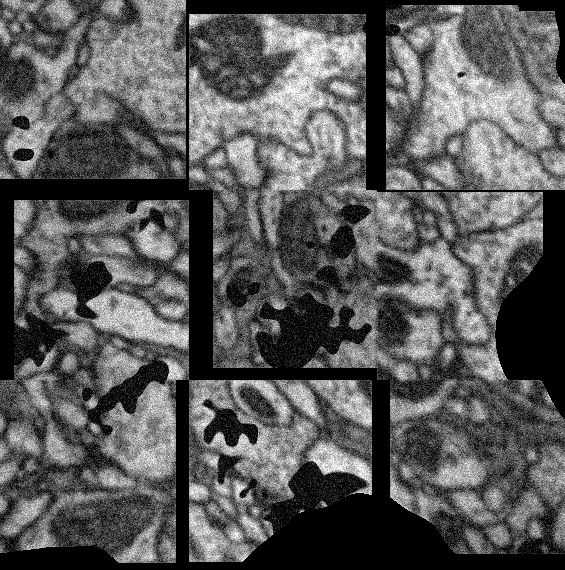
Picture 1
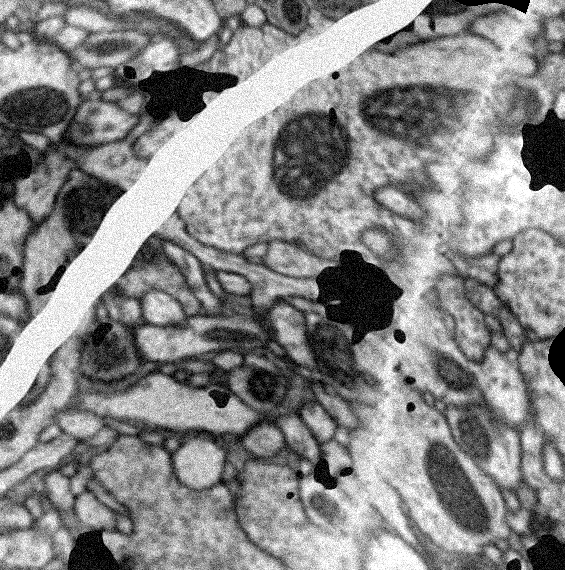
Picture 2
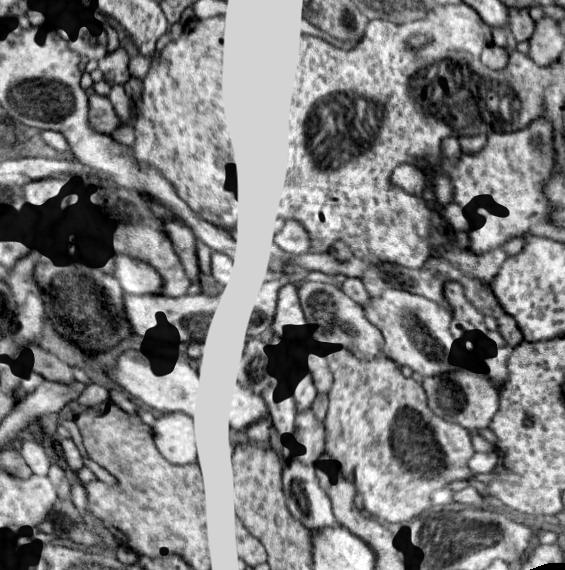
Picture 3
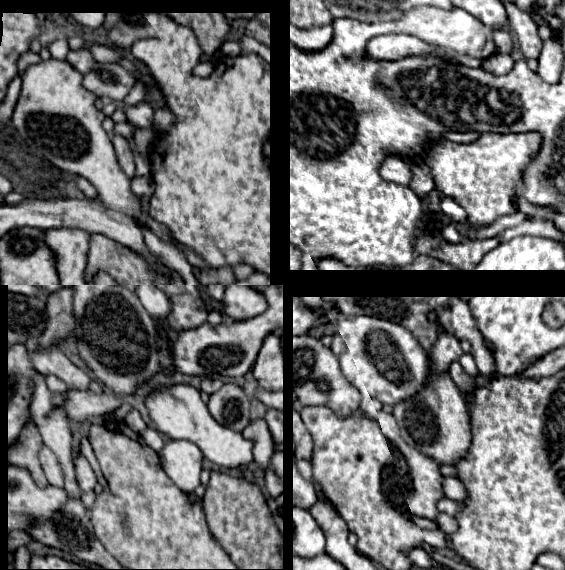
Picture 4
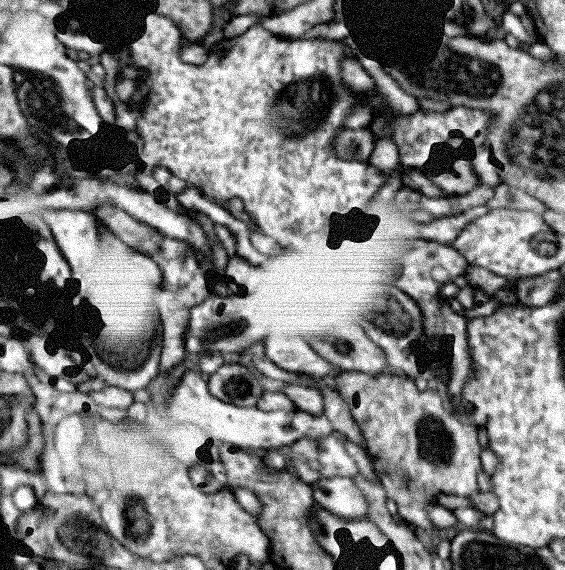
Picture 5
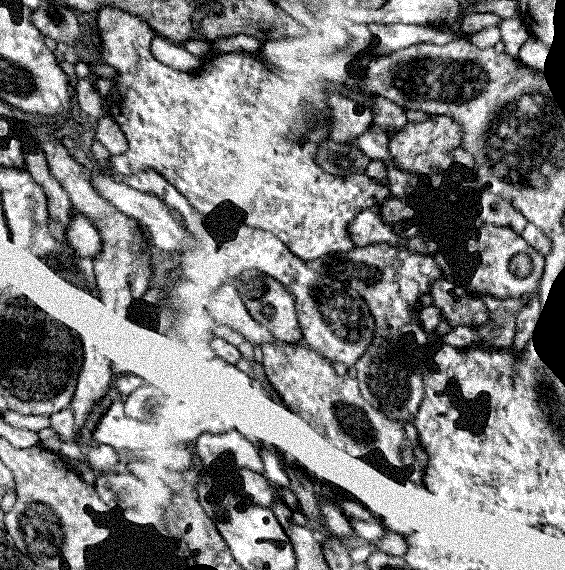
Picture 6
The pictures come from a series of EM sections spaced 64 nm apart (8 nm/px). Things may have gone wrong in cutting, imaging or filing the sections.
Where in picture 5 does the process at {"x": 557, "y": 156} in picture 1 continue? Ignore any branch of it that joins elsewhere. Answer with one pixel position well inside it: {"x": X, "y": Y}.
{"x": 563, "y": 226}

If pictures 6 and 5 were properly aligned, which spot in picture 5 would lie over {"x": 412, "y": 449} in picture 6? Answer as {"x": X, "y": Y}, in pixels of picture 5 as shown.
{"x": 480, "y": 451}

